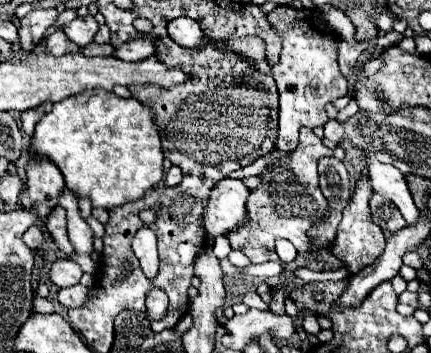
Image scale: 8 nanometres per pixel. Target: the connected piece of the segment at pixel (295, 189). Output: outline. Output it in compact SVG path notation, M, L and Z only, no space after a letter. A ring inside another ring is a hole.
M302 128L298 148L290 152L286 158L274 162L258 176L260 186L252 188L246 200L248 224L244 224L242 228L234 228L234 232L226 234L232 250L240 250L250 258L252 264L260 264L268 260L278 260L278 254L274 250L274 240L286 238L296 246L298 256L294 262L281 264L283 267L281 275L295 274L295 271L302 266L312 271L342 268L342 264L328 250L318 250L318 254L312 254L308 250L306 230L310 230L310 226L318 220L318 216L326 214L326 198L320 192L318 170L316 170L318 160L322 156L334 156L334 152L326 148L310 128Z

